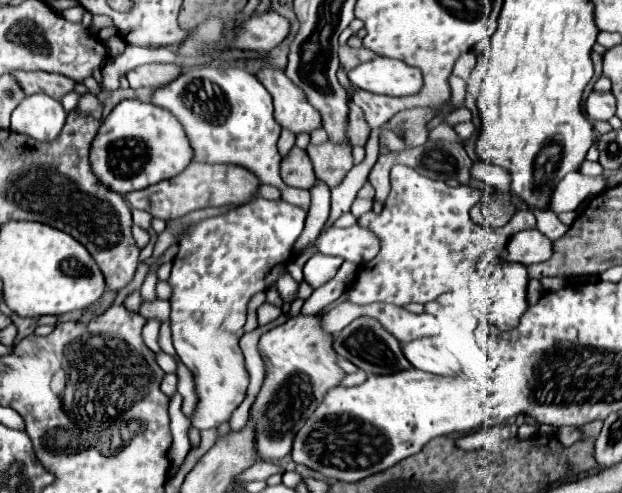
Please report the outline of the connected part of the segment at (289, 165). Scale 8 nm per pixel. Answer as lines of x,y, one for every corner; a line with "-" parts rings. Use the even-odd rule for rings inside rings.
292,148
292,152
282,160
282,180
286,186
310,190
316,184
316,176
312,172
312,164
308,160
308,154
300,148

